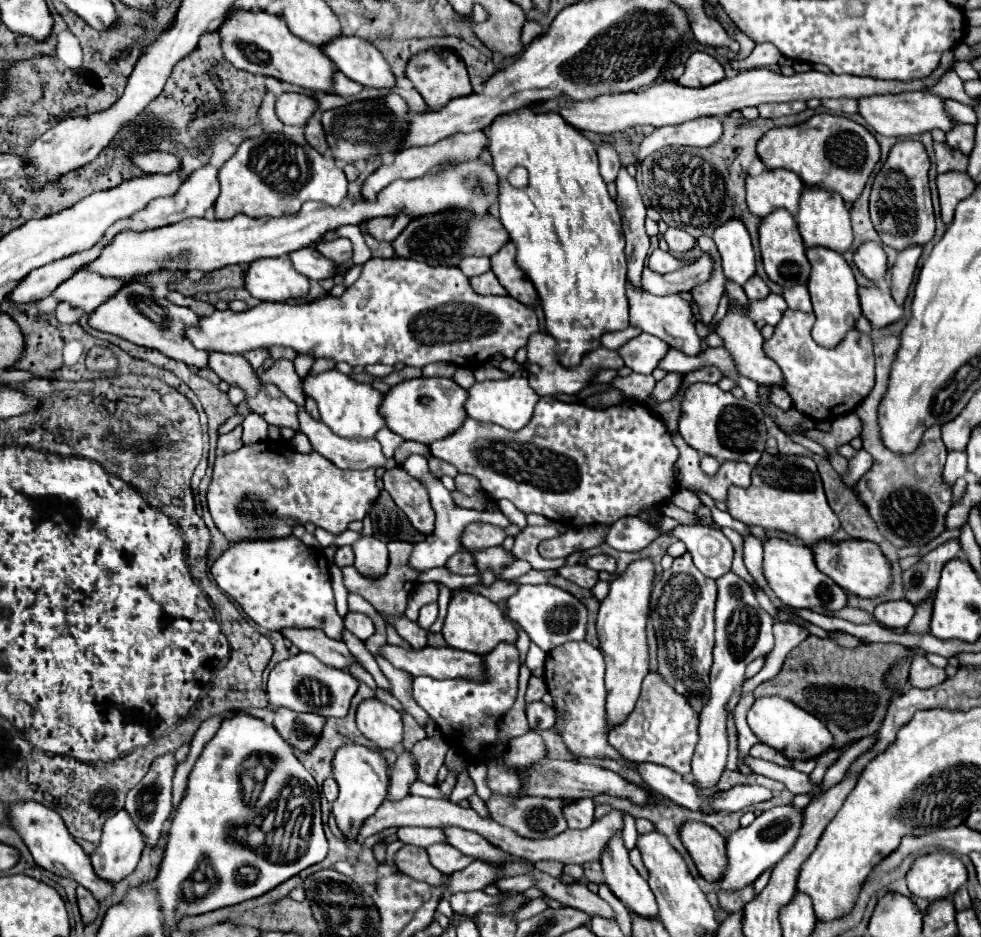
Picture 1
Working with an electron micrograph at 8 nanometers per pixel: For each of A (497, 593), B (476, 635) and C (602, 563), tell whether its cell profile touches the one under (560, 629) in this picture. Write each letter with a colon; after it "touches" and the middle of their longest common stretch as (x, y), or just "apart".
A: touches (512, 595)
B: touches (509, 618)
C: apart

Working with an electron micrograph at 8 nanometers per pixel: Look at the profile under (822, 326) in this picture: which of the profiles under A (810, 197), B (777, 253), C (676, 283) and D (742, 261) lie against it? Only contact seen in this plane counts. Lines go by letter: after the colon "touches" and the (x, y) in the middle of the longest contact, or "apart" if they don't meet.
A: touches (826, 247)
B: touches (810, 266)
C: apart
D: apart

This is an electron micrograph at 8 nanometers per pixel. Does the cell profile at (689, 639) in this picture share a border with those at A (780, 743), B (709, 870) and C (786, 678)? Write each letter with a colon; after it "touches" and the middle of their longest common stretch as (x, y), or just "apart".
A: apart
B: apart
C: apart

